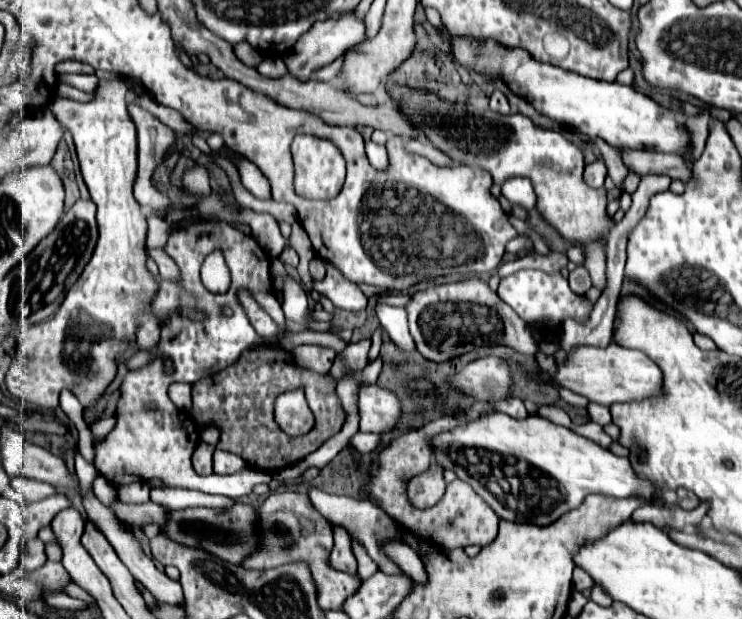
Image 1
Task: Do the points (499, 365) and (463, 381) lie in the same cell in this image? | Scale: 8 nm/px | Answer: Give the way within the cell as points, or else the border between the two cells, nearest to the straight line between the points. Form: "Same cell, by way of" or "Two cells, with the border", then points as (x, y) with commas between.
Same cell, by way of (481, 377)

